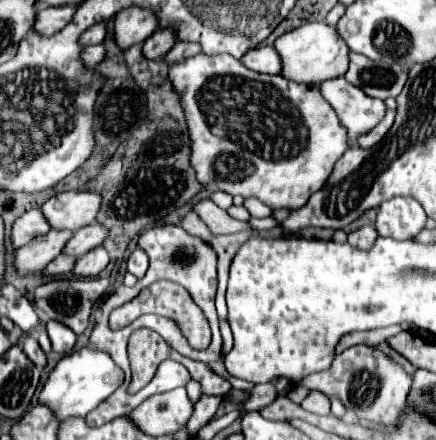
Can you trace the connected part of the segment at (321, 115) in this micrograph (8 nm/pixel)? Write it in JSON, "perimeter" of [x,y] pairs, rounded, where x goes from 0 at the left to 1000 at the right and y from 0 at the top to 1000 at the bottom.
{"perimeter":[[[452,123],[411,145],[397,145],[388,155],[388,182],[415,218],[438,318],[433,364],[443,368],[452,409],[466,423],[498,427],[530,445],[548,441],[557,450],[589,450],[622,477],[681,477],[700,468],[709,445],[745,418],[764,391],[768,368],[800,336],[796,300],[782,286],[768,250],[736,218],[732,195],[681,191],[654,182],[640,168],[617,173],[580,164],[525,123]]]}

